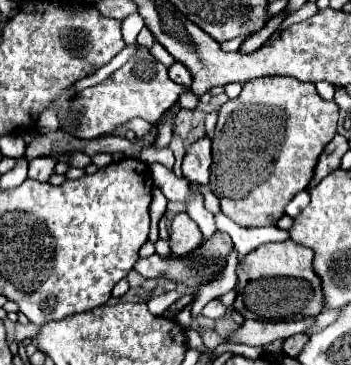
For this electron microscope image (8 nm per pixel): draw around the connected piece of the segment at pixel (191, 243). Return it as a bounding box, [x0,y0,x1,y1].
[170,213,202,257]

